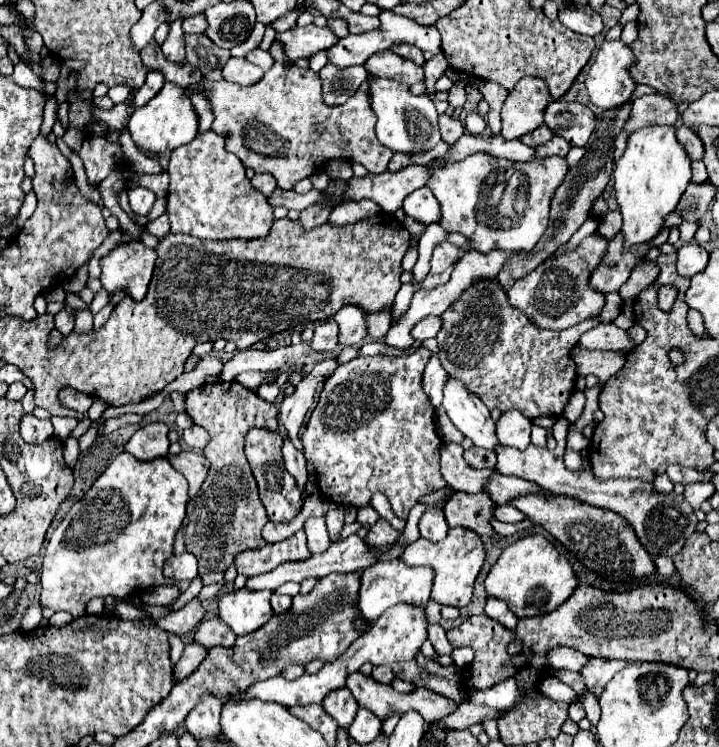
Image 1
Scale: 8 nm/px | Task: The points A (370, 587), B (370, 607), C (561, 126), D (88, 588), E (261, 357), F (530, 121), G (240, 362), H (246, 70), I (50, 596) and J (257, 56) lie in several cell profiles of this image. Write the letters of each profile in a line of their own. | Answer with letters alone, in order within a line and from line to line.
A B
C
D I
E G
F
H
J

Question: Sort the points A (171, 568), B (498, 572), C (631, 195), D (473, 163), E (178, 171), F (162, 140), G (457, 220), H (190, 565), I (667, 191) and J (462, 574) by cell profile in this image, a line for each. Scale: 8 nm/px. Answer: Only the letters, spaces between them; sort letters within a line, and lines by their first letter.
A H
B
C I
D G
E
F
J

